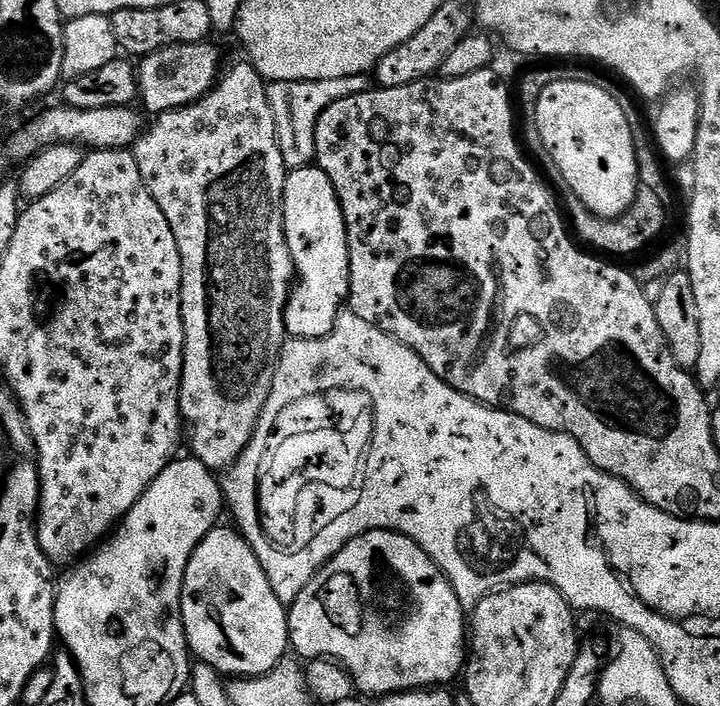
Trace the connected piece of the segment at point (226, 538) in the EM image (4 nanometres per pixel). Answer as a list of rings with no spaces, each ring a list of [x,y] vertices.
[[[227,527],[211,528],[206,538],[198,542],[186,566],[186,578],[182,582],[184,633],[191,655],[225,677],[265,676],[274,670],[274,666],[278,666],[280,660],[285,659],[289,651],[288,608],[280,601],[278,594],[274,594],[266,578],[266,570],[262,570],[262,565],[258,562],[258,554],[235,527]]]

